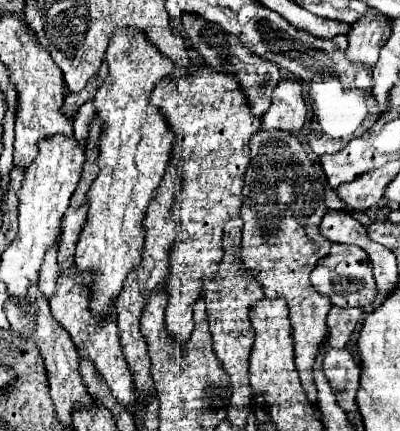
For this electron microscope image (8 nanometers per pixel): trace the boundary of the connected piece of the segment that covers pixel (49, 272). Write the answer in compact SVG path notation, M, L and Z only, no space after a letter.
M52 245L46 255L44 255L44 263L40 269L40 279L38 285L42 289L42 293L50 299L54 295L54 287L56 287L56 277L58 277L58 267L56 267L56 245Z

